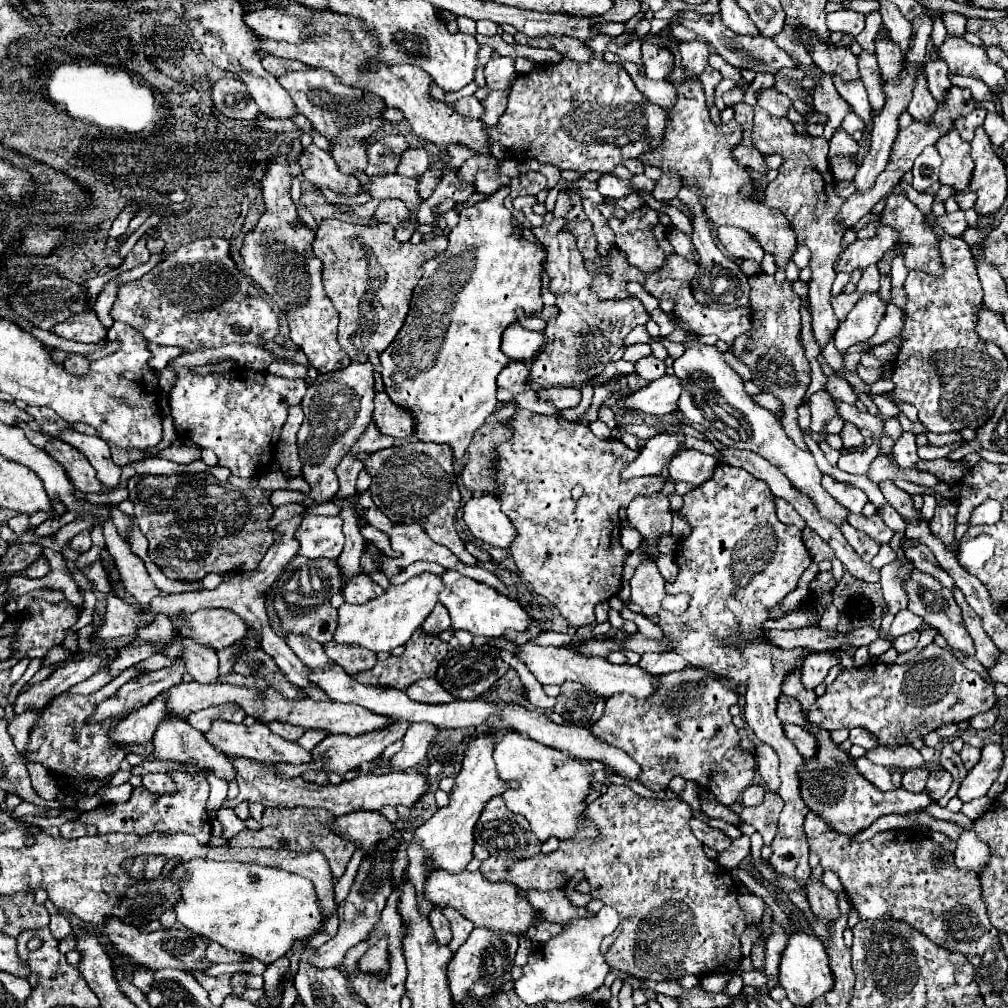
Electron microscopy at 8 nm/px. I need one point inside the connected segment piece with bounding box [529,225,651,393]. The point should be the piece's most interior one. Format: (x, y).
(580, 341)

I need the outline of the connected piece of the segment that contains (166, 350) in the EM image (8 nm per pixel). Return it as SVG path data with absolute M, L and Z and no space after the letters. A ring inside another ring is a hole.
M147 343L147 349L151 351L151 359L147 361L147 365L155 371L161 371L163 367L167 367L169 361L173 361L175 357L181 355L179 347L165 347L165 345L157 345L157 343Z

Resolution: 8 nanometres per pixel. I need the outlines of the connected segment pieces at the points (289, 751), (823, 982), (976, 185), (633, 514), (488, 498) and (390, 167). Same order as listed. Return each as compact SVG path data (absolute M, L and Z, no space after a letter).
M215 721L211 725L211 729L205 733L205 739L213 747L219 747L219 751L223 751L223 753L245 757L245 759L259 761L259 763L295 763L295 765L301 765L301 763L313 761L309 751L305 751L303 747L299 747L293 741L285 741L279 735L273 735L269 731L269 727L263 723L255 723L255 725L247 727L243 723L235 725L235 723L227 723L227 721Z
M795 931L789 937L787 947L783 949L779 959L779 985L787 991L787 999L793 1005L805 1005L805 1007L811 1005L817 997L831 991L833 975L827 963L827 953L823 951L823 943L819 943L815 935Z
M983 127L975 131L975 137L971 141L971 157L975 161L975 171L969 189L977 193L975 211L979 215L987 215L997 211L1003 201L1007 199L1007 175L1005 175L1005 163L997 155L995 147L989 141L989 135Z
M661 491L653 495L637 495L627 507L629 523L647 539L651 555L659 557L659 537L671 531L671 509L669 499Z
M473 495L463 507L463 519L473 537L495 547L509 547L511 539L515 539L515 527L503 515L499 505L501 503L495 495Z
M381 129L371 143L367 143L369 153L369 165L367 175L383 175L383 173L395 173L397 163L401 159L401 153L407 149L407 141L403 135L397 135L393 131Z

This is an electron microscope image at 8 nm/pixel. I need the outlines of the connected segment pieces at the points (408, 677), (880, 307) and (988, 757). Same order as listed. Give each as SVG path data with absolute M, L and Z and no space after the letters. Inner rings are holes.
M421 627L415 631L415 635L407 641L405 645L405 651L403 655L399 657L389 657L385 661L377 661L375 669L369 669L369 671L359 671L355 673L353 677L359 681L359 683L365 683L365 685L375 685L375 687L393 687L393 689L401 689L405 691L411 683L419 681L419 679L425 679L425 677L433 677L439 669L439 663L447 657L447 643L441 641L437 635L429 635L425 633Z
M877 293L863 295L861 301L849 311L845 321L839 323L839 329L835 333L837 351L845 355L849 347L871 339L877 331L879 321L885 315L885 307L887 303L883 303Z
M989 743L983 747L983 755L979 763L967 773L967 777L961 781L957 797L967 803L973 799L979 799L987 795L993 781L999 777L999 771L1003 767L1003 751L1001 745Z

